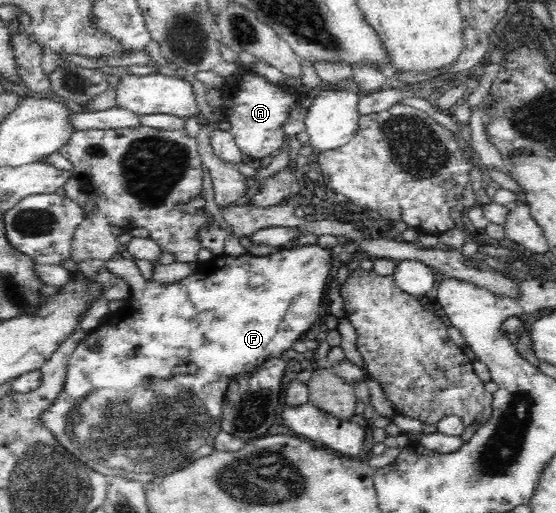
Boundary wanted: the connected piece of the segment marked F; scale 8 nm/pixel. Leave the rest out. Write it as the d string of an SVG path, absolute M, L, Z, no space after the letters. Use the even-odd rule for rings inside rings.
M308 245L297 249L286 250L282 248L279 252L271 252L265 256L256 256L255 254L245 253L235 258L229 266L223 268L209 269L205 274L193 274L180 284L173 286L161 285L157 282L147 282L135 261L127 260L119 252L111 253L107 260L103 260L104 271L117 275L128 280L132 289L132 296L117 314L109 314L97 328L91 330L83 337L68 358L68 370L66 373L66 384L63 392L57 400L57 404L49 410L48 414L43 416L43 421L47 427L55 433L55 437L65 445L67 450L71 451L82 463L89 468L103 473L106 477L121 475L122 477L133 479L134 481L143 481L146 483L156 475L166 475L172 473L175 469L187 466L190 462L209 454L214 450L214 438L220 431L220 416L222 413L222 398L225 396L227 376L233 376L237 372L249 370L253 365L260 363L266 358L282 355L287 347L293 346L303 332L307 332L315 320L319 318L319 309L323 304L323 296L327 285L331 284L329 278L333 274L333 260L335 260L335 250L333 248L317 247Z

